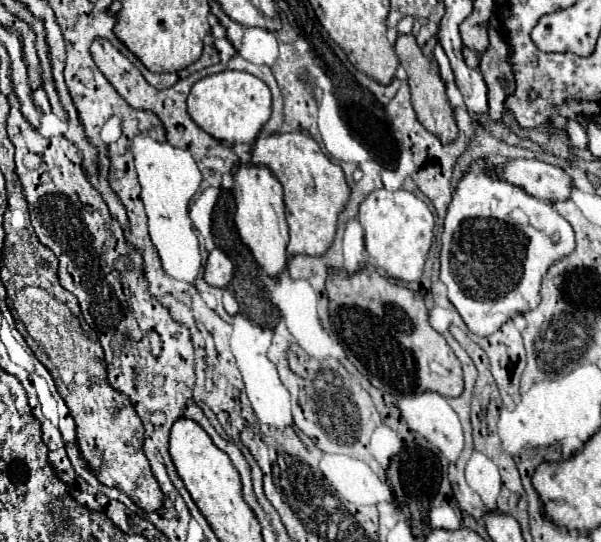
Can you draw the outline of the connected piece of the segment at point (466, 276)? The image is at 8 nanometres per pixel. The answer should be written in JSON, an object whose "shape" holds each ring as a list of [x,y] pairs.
{"shape":[[[470,170],[462,176],[460,190],[454,190],[444,220],[440,252],[440,282],[448,288],[448,300],[454,304],[468,330],[478,336],[490,336],[514,314],[534,310],[540,300],[542,276],[558,258],[574,250],[572,226],[556,214],[550,202],[536,200],[508,182],[484,174],[484,170]]]}

